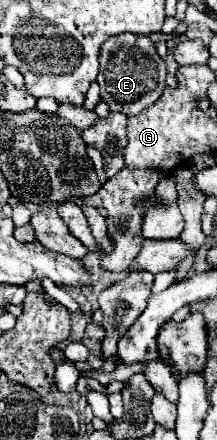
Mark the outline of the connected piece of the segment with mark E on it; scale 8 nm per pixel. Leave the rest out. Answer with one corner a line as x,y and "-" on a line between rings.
130,32
108,38
100,48
100,74
98,84
104,86
104,102
112,112
140,114
148,108
166,88
166,62
158,56
154,42
148,36
136,36

